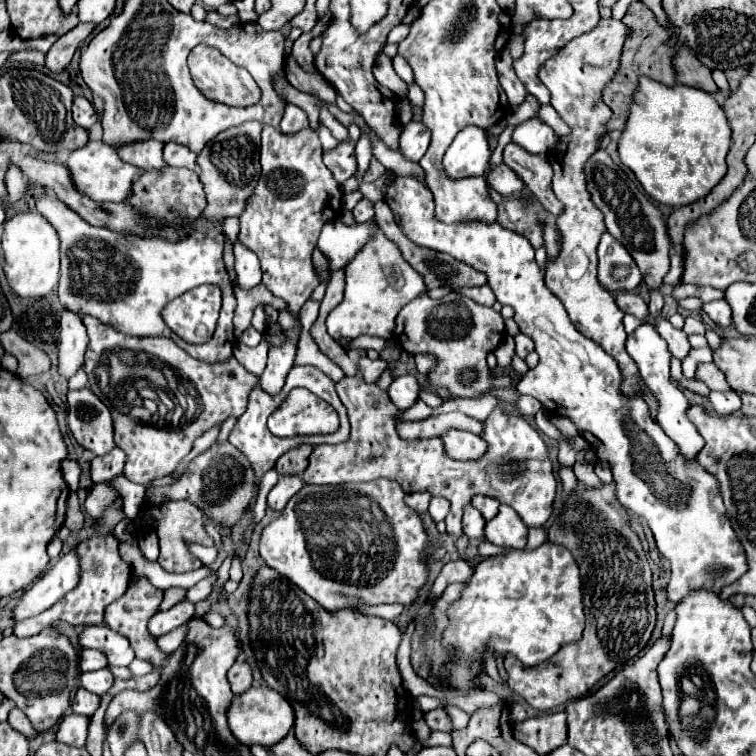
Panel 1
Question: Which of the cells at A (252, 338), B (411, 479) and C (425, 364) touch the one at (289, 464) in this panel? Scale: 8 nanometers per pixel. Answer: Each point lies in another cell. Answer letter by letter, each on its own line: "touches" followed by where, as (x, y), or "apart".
A: apart
B: touches (307, 462)
C: apart

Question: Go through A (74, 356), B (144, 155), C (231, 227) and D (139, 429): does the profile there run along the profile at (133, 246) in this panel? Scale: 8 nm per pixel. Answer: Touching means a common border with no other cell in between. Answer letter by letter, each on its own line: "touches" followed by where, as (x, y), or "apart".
A: touches (74, 312)
B: apart
C: touches (223, 235)
D: touches (156, 336)

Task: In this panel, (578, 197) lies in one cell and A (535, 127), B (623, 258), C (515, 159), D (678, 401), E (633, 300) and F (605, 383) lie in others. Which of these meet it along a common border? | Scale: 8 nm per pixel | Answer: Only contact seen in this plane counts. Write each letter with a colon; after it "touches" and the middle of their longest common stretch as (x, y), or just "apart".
A: touches (554, 145)
B: touches (597, 265)
C: touches (552, 187)
D: touches (632, 359)
E: touches (617, 304)
F: touches (590, 338)

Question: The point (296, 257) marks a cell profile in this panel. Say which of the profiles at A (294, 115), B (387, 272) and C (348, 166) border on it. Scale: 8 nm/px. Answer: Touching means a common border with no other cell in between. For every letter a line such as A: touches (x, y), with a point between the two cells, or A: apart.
A: touches (293, 132)
B: apart
C: touches (329, 170)

